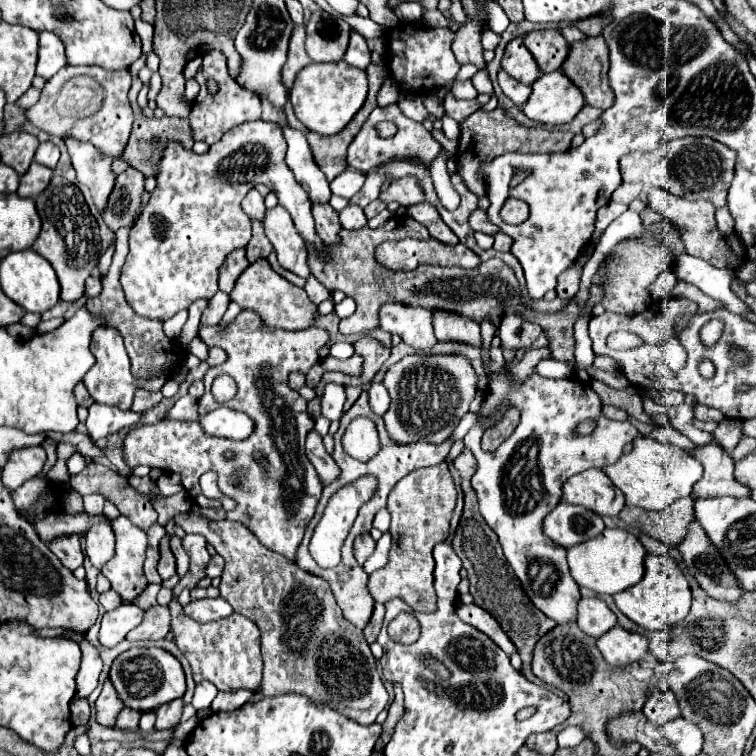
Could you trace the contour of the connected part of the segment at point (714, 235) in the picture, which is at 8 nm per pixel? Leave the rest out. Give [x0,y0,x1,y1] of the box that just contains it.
[648,188,742,268]

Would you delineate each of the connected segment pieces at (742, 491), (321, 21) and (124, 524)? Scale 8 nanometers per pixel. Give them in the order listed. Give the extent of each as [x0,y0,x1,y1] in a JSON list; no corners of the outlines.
[[692,444,752,498],[306,10,350,62],[100,516,148,602]]

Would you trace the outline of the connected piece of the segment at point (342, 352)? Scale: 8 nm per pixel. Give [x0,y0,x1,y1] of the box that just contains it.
[330,342,354,358]

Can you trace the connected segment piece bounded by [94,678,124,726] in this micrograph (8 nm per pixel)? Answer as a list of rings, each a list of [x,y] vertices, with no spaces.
[[[110,678],[104,680],[102,692],[100,692],[100,696],[98,696],[98,700],[96,700],[94,706],[96,706],[96,720],[100,724],[104,724],[104,726],[114,726],[114,720],[116,720],[116,716],[118,716],[118,712],[120,712],[120,708],[124,704],[118,698],[118,694],[116,694]]]

